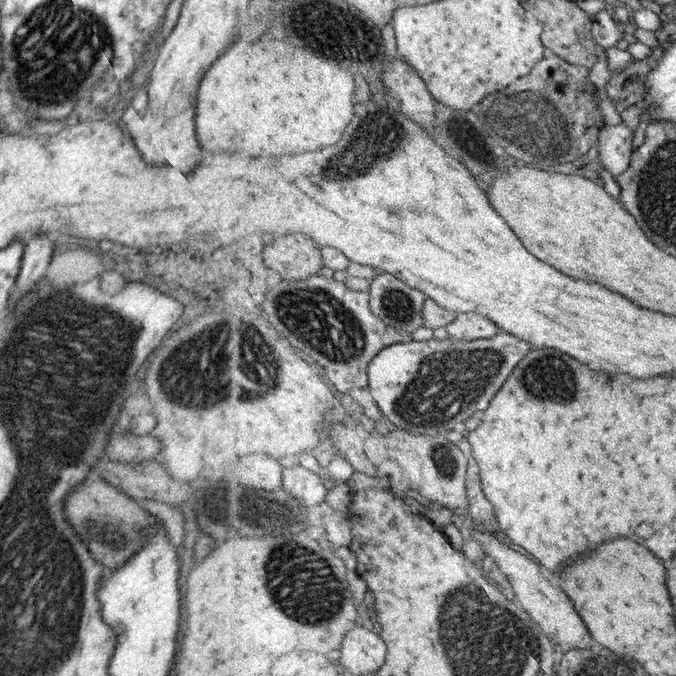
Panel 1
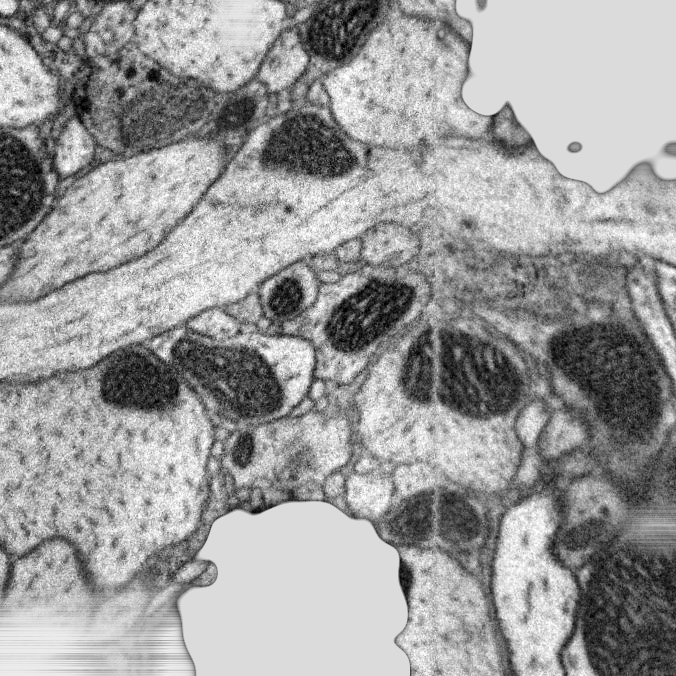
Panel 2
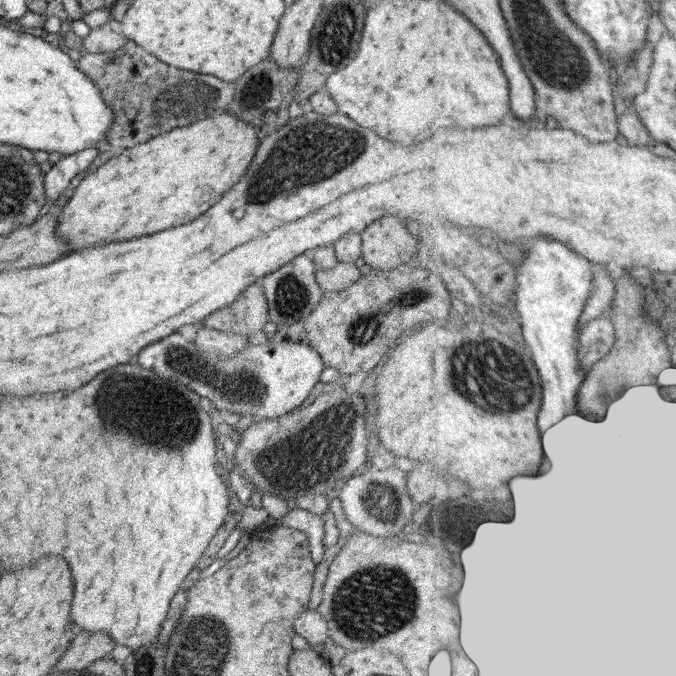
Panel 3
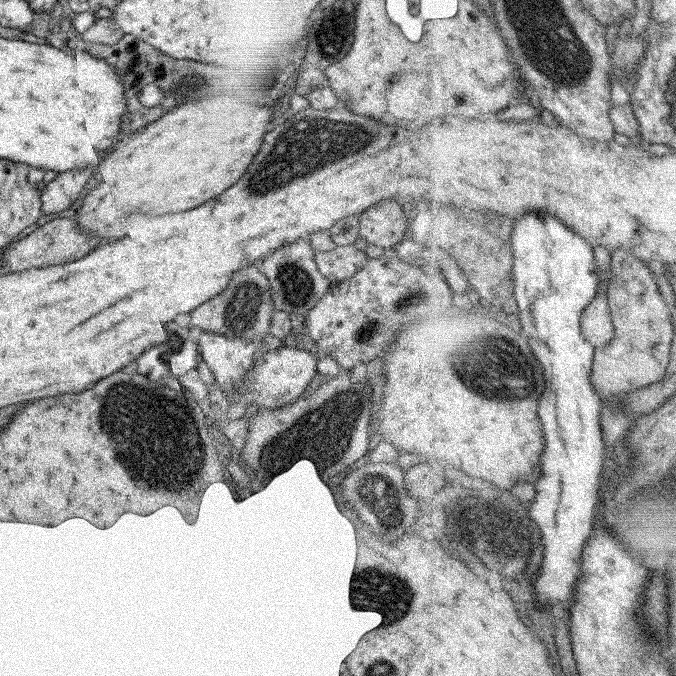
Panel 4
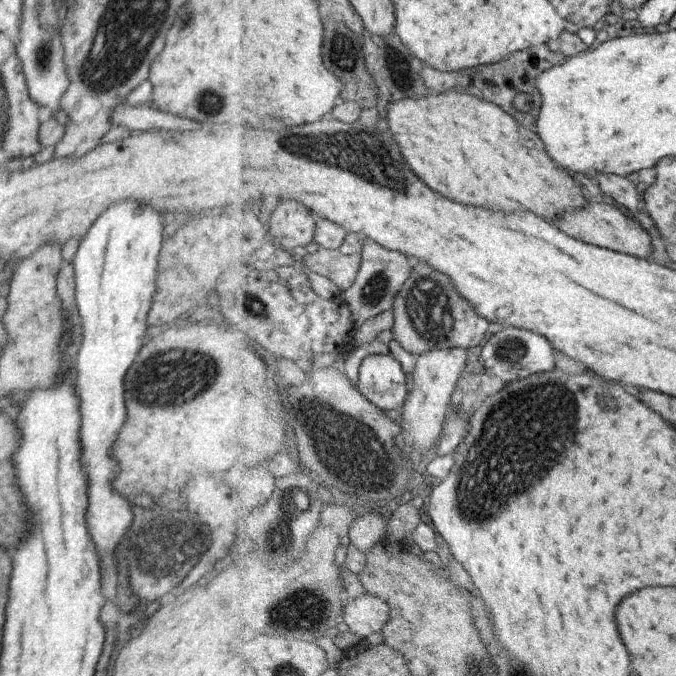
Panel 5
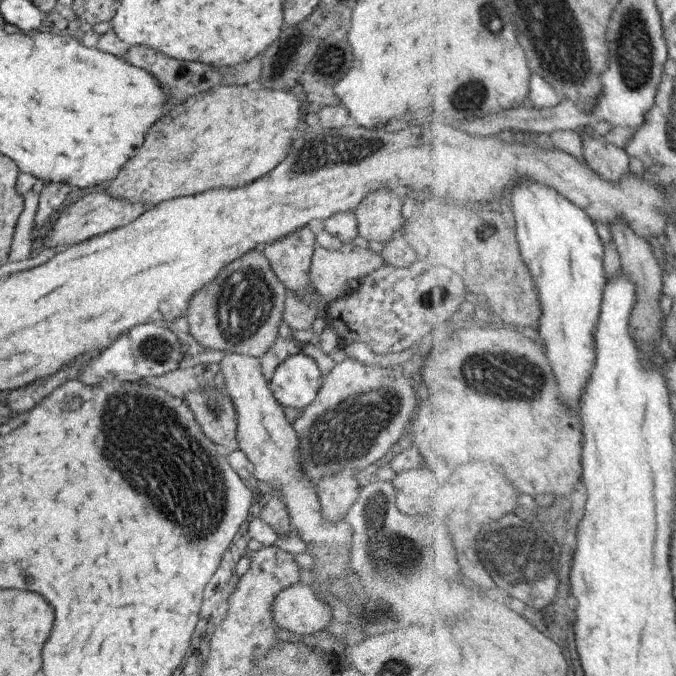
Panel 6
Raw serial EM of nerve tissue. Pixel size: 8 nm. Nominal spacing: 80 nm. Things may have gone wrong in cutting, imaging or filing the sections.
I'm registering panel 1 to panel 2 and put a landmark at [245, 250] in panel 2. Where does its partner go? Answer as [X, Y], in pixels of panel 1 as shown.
[436, 258]

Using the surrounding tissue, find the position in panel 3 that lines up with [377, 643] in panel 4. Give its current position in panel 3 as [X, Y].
[380, 651]

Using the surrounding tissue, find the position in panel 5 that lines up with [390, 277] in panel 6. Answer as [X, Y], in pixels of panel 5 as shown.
[285, 277]

